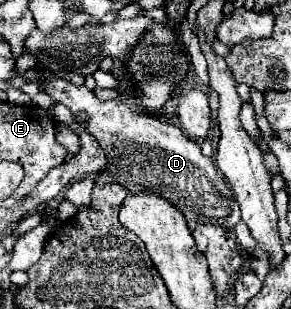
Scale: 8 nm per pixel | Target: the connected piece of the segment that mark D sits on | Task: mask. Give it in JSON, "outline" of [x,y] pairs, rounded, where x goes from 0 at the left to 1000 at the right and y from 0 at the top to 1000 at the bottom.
{"outline":[[[179,252],[158,298],[186,330],[234,343],[247,369],[275,356],[302,369],[302,427],[364,492],[371,531],[357,557],[378,563],[392,589],[433,602],[447,621],[536,621],[619,673],[646,712],[742,725],[797,757],[825,718],[825,673],[804,654],[804,621],[777,570],[742,544],[722,505],[694,498],[680,460],[639,447],[605,401],[474,369],[426,330],[344,330],[296,278],[247,278],[213,252]]]}

